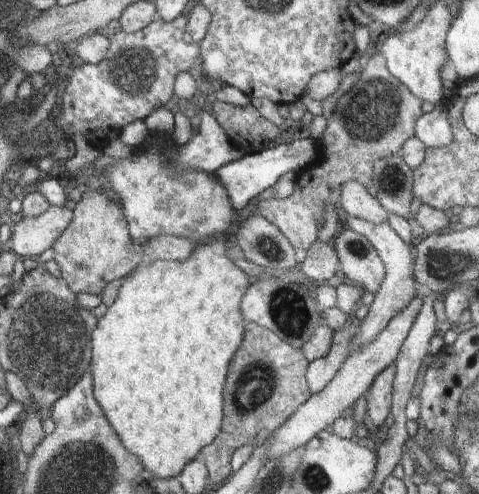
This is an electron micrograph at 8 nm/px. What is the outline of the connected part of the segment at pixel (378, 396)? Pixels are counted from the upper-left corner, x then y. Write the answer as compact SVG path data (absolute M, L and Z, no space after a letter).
M395 363L387 366L378 376L376 376L367 397L367 410L370 420L374 426L382 426L384 420L388 418L391 412L392 404L392 385L395 375Z

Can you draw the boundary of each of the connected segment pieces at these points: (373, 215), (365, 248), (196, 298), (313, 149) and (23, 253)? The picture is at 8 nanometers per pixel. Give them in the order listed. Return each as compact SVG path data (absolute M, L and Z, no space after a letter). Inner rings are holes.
M350 180L341 188L340 206L347 216L360 218L372 224L382 224L389 220L389 212L372 196L367 186Z
M347 229L340 236L336 237L334 241L331 241L331 245L334 246L337 252L339 269L346 275L346 281L352 280L354 284L362 286L363 290L376 294L384 278L385 266L372 244L370 244L370 241L362 234Z
M221 236L207 242L196 243L192 254L182 262L156 260L134 270L134 274L130 274L130 278L124 278L114 303L108 307L106 314L98 319L97 329L94 330L93 369L91 370L93 394L114 430L119 436L122 434L120 441L123 444L126 442L126 450L130 450L130 454L138 454L138 458L142 458L142 464L146 466L148 473L157 478L178 476L192 459L199 458L201 450L216 438L222 426L222 386L224 386L228 362L232 360L234 352L238 350L238 346L242 342L244 318L240 314L242 312L240 302L242 302L242 296L246 294L246 288L252 284L248 274L228 258L227 247L229 244L226 242L226 238Z
M301 133L295 141L288 144L245 153L242 158L232 160L230 164L219 168L213 175L226 188L232 208L240 211L254 196L258 196L266 188L274 186L282 175L287 172L294 172L297 175L303 174L306 168L318 164L322 160L322 156L324 156L324 152L322 152L320 140Z
M52 205L36 218L23 216L16 222L8 246L18 258L35 262L66 230L72 216L73 210Z

